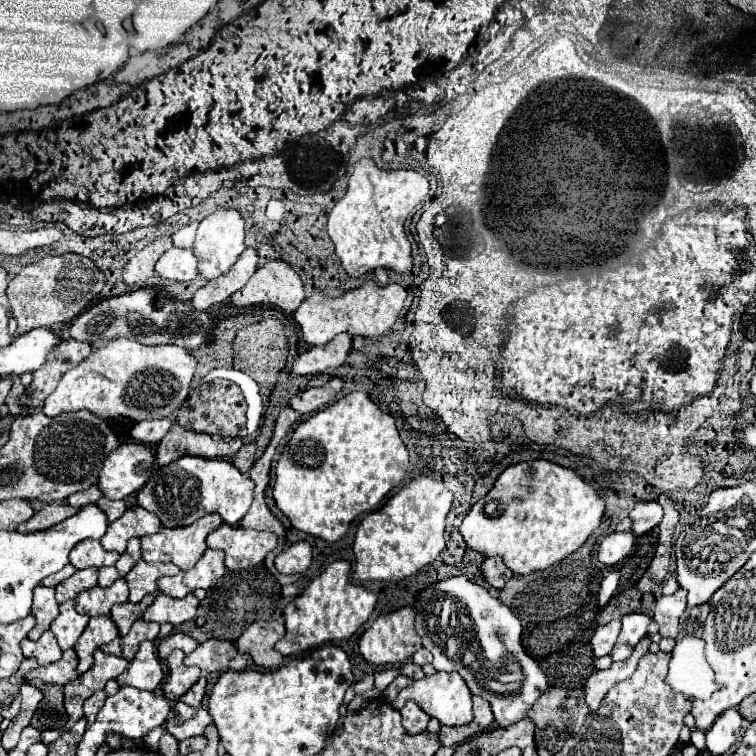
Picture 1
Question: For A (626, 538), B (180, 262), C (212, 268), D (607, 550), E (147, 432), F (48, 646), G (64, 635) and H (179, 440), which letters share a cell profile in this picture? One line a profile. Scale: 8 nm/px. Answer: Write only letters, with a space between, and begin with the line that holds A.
A D
B
C
E
F
G
H

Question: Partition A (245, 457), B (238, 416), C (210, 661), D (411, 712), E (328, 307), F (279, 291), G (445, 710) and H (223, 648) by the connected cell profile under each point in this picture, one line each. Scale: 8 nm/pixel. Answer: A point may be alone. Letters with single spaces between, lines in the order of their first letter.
A
B
C H
D
E
F
G

